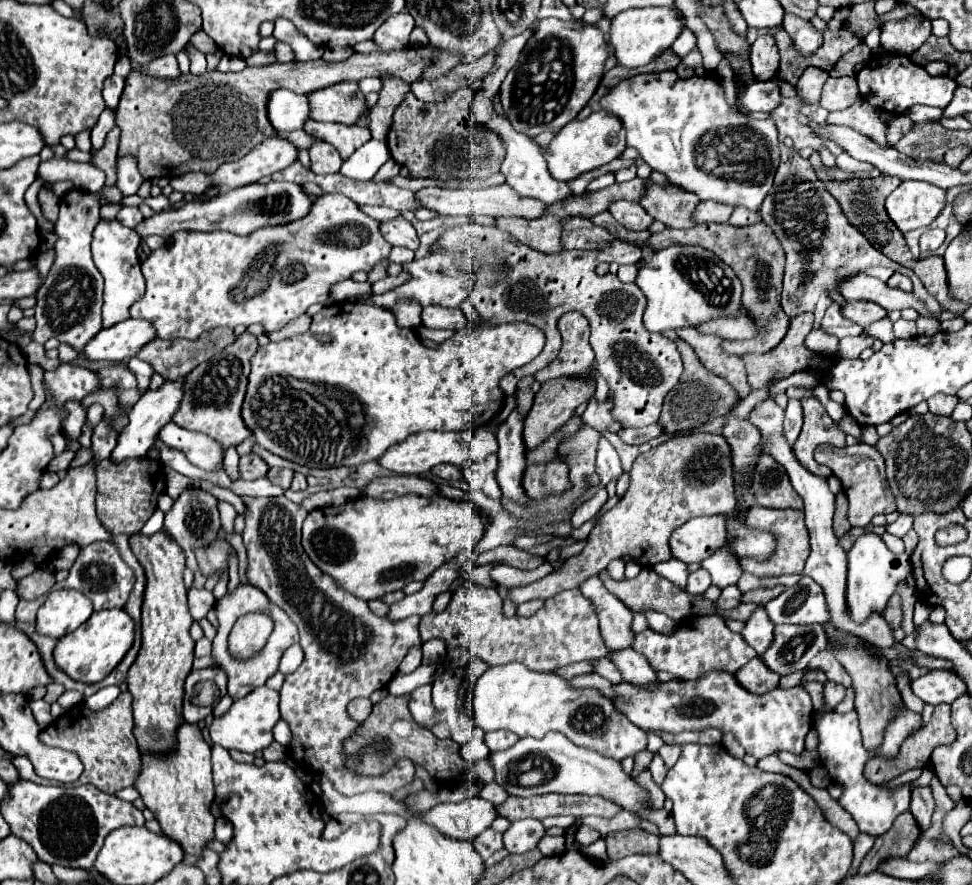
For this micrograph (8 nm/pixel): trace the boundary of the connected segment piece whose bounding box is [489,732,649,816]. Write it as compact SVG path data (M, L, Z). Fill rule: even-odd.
M549 732L543 738L521 738L515 746L493 752L489 756L493 768L495 768L495 782L503 786L513 796L535 796L545 794L543 790L557 790L557 794L599 794L631 812L641 816L641 804L649 804L649 796L645 790L641 790L631 776L627 776L621 770L621 764L613 758L601 756L589 748L581 748L573 744L569 738L565 738L561 732ZM525 772L539 772L541 782L533 786L525 786L521 782L521 774Z

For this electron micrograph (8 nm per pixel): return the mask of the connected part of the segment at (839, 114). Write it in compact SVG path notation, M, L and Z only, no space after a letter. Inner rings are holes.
M851 104L845 110L831 112L827 118L827 124L841 124L855 128L857 132L871 136L881 146L888 147L887 125L880 119L881 111L871 104Z

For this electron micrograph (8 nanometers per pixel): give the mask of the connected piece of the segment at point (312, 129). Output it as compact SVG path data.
M307 120L305 128L307 134L313 134L319 140L325 140L329 144L333 144L339 152L341 158L347 160L359 146L363 146L365 142L371 140L371 132L367 128L359 128L359 126L345 126L345 124L325 124L325 122L315 122L315 120Z

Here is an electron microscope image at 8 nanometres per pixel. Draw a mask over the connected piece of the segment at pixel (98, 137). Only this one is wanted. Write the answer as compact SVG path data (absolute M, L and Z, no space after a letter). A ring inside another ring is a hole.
M105 108L103 114L99 116L99 122L95 124L93 132L91 132L91 144L93 144L93 150L101 148L103 146L103 140L107 136L107 132L115 126L115 110L111 108Z

